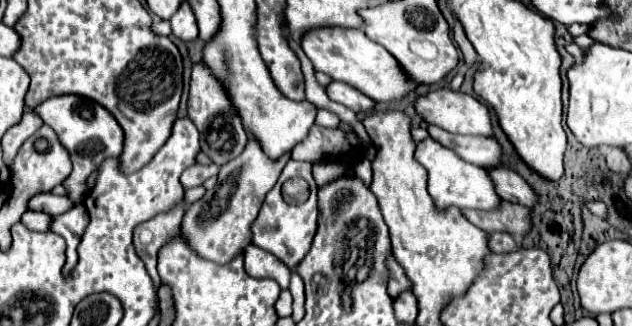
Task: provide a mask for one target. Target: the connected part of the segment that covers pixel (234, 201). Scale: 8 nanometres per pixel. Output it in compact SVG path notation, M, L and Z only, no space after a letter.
M248 139L244 153L220 167L214 191L208 191L200 201L192 203L186 209L182 219L182 235L192 247L192 251L218 265L226 265L236 255L244 253L244 249L250 245L250 227L258 217L260 205L266 193L276 185L278 175L288 159L290 155L282 155L276 161L268 161L260 145L254 139Z

